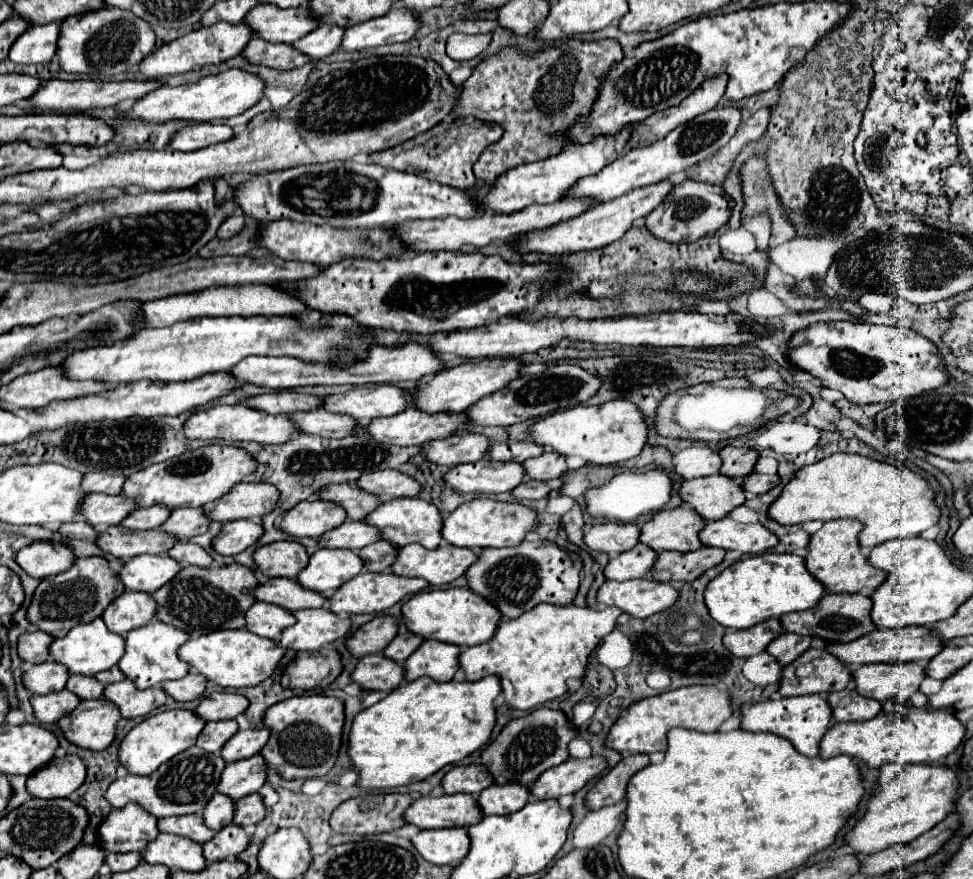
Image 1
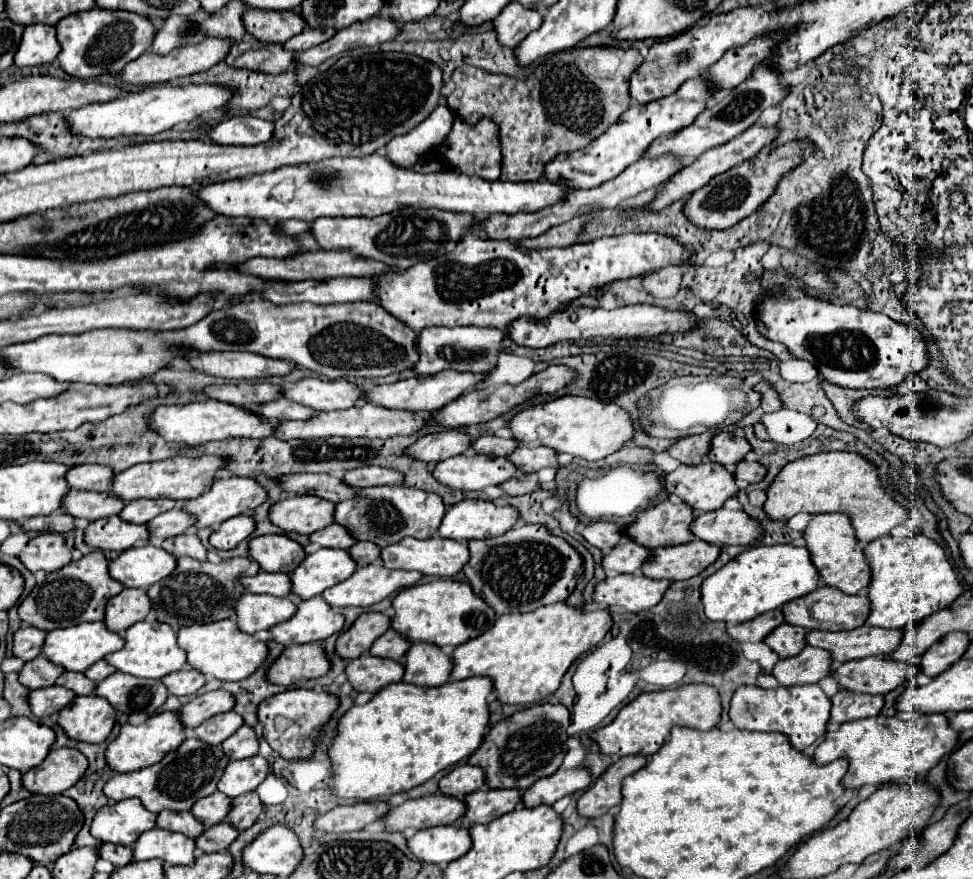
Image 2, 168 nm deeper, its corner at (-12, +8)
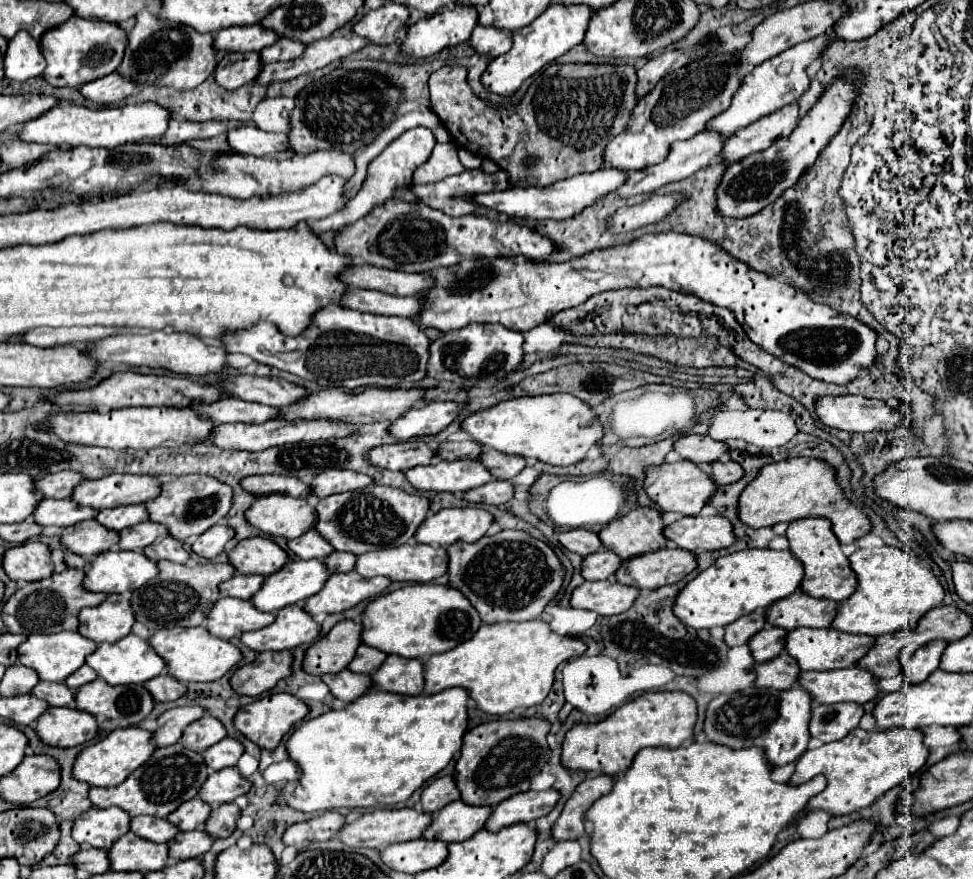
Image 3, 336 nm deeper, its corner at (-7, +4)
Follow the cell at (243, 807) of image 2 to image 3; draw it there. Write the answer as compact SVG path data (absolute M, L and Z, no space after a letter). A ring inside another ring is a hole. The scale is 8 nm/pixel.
M224 803L224 805L216 807L210 813L208 821L204 823L206 825L206 833L212 835L214 839L216 837L230 837L232 831L236 829L238 815L240 815L240 809L234 803Z

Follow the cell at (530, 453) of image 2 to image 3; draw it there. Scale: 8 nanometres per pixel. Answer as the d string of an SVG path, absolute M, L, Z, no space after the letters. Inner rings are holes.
M484 451L478 461L496 477L496 479L506 479L512 481L524 467L526 461L518 455L506 455L506 453L498 453L498 451Z

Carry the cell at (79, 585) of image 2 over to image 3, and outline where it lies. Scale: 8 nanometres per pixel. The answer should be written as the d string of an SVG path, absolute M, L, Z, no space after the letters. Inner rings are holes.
M66 569L62 573L54 573L48 579L28 583L26 587L18 589L2 609L2 621L8 633L32 635L32 633L56 633L56 631L76 631L78 629L78 613L84 607L100 605L106 595L90 593L82 587L84 571Z

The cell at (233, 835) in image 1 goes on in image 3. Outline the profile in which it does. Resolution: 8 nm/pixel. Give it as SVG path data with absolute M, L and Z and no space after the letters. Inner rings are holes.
M194 829L186 833L178 833L168 841L168 857L174 861L180 859L198 859L212 847L212 837L206 835L204 829Z

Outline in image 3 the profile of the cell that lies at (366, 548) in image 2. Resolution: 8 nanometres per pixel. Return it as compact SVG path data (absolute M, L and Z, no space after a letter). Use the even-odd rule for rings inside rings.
M334 551L334 553L330 553L322 563L326 563L326 569L328 569L330 573L346 573L346 571L352 571L352 569L354 569L356 555L342 553L342 551Z

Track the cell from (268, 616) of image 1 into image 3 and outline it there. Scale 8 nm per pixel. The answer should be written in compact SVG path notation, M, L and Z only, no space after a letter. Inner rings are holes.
M218 599L214 607L206 613L204 627L210 631L210 635L220 639L232 639L240 637L240 633L262 629L274 621L272 613L256 611L256 607L244 599Z

